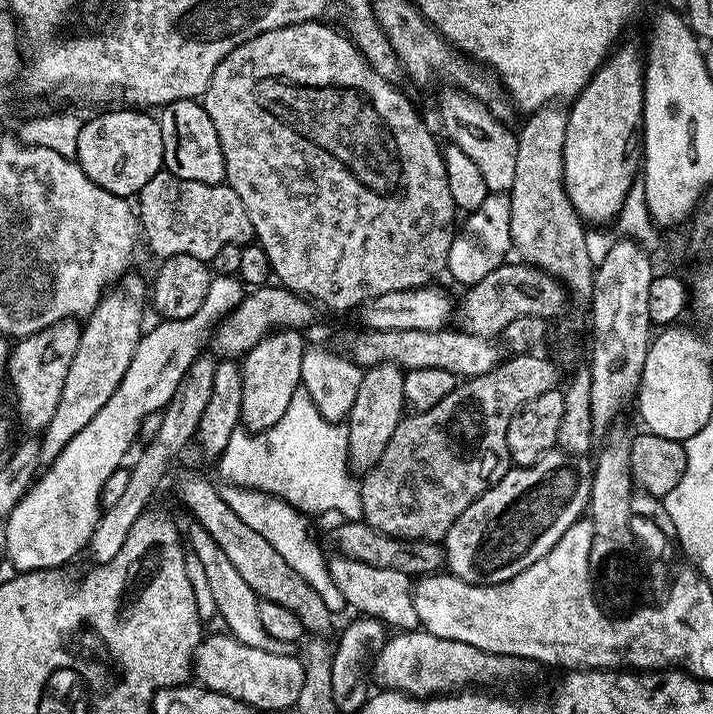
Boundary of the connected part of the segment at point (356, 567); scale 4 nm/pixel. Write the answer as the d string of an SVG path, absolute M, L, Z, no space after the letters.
M333 556L327 561L330 578L334 578L334 584L338 590L342 590L342 598L349 609L357 608L357 613L372 617L392 630L412 630L417 627L416 610L412 601L414 584L409 576L398 570L370 566L348 556Z

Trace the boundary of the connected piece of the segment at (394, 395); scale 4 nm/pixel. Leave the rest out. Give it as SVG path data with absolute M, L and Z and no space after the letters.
M378 364L364 368L362 386L358 386L358 398L350 410L346 427L348 429L348 462L356 474L368 472L382 458L398 422L406 415L404 402L405 369L397 364Z

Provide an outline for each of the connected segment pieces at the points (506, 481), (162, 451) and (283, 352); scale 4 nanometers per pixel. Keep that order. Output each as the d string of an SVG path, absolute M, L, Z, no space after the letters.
M559 450L547 452L537 464L531 464L525 468L519 466L509 467L508 473L494 487L482 493L462 513L458 518L458 522L454 522L454 526L450 526L450 530L444 536L442 543L444 545L444 559L446 561L447 571L451 575L457 576L460 580L465 580L471 584L501 584L507 580L514 579L518 574L522 574L522 570L526 570L526 566L534 566L534 562L538 562L538 558L542 558L547 554L558 542L558 538L562 538L562 534L566 534L566 530L570 530L572 523L585 515L588 507L588 499L590 498L590 490L592 489L593 469L593 461L588 456L569 456L568 453Z
M202 354L183 375L174 392L174 397L160 414L160 424L152 440L143 448L136 464L131 465L127 489L123 492L121 499L101 513L100 520L96 523L94 534L88 545L88 552L89 554L91 552L97 563L110 561L115 554L118 554L122 543L126 540L126 535L133 528L134 522L147 511L149 507L147 504L163 480L166 468L187 446L188 442L195 439L198 422L201 421L202 413L213 390L216 366L217 361L214 358L212 360L208 354Z
M280 328L257 342L241 361L243 374L242 410L243 427L251 433L264 432L277 424L290 400L301 387L301 362L306 351L303 333L297 329Z

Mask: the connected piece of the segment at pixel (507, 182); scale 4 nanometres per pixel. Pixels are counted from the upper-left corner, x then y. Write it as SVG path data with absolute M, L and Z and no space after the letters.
M449 88L440 100L440 120L447 134L446 137L451 143L458 145L460 150L465 151L467 155L477 164L478 170L482 173L482 178L486 181L488 190L493 192L507 193L511 191L514 184L515 163L517 161L517 135L515 131L505 121L498 119L493 112L481 102L474 98L468 92L462 92L457 88Z

